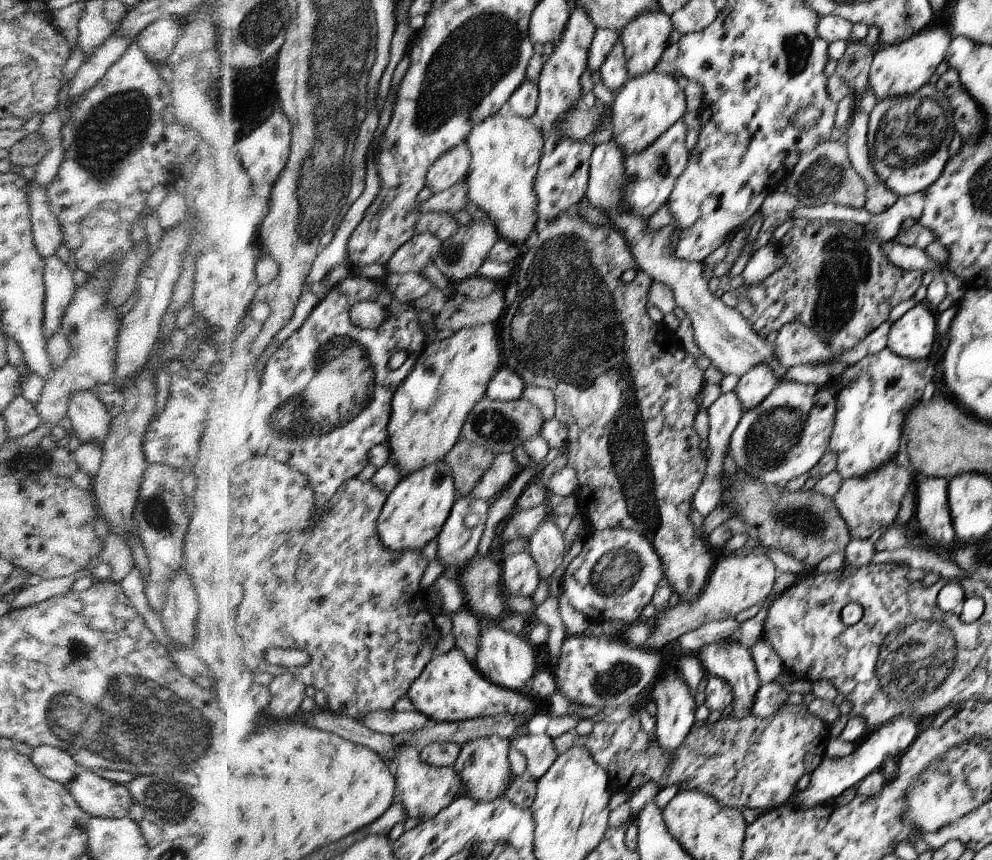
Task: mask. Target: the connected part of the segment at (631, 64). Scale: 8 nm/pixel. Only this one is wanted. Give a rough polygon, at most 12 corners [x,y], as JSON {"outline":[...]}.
{"outline":[[655,9],[622,30],[630,79],[656,68],[671,16]]}

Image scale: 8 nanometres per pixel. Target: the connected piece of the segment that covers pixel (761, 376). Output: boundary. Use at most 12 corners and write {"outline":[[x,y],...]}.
{"outline":[[763,363],[741,376],[734,392],[743,410],[773,391],[776,373]]}

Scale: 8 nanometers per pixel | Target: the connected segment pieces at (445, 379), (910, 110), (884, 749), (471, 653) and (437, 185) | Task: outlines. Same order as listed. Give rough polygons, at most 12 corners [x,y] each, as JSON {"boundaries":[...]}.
{"boundaries":[[[490,323],[426,348],[393,402],[403,478],[444,461],[500,368]],[[937,84],[878,101],[874,164],[898,197],[925,191],[950,152]],[[906,712],[883,724],[854,752],[822,759],[795,800],[824,805],[856,786],[917,739]],[[464,607],[452,615],[456,646],[475,660],[480,617]],[[459,144],[427,176],[434,194],[466,180],[472,153]]]}

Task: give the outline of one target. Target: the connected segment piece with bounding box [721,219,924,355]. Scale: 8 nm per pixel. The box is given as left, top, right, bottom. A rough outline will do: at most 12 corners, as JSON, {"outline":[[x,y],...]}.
{"outline":[[814,220],[764,282],[721,296],[765,337],[836,354],[923,286],[878,242]]}

